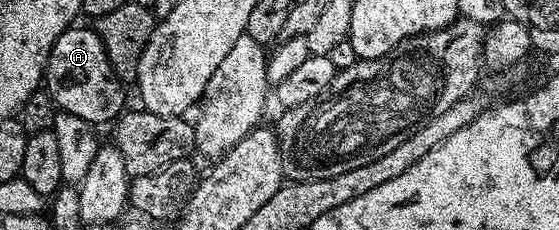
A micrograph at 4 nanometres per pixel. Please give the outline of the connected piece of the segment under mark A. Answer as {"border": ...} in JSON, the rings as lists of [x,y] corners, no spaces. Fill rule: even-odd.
{"border":[[[74,24],[63,31],[59,40],[51,48],[49,58],[45,61],[45,73],[43,75],[44,89],[49,92],[49,99],[58,111],[75,116],[79,120],[87,120],[94,124],[100,122],[112,123],[126,109],[125,90],[120,78],[114,76],[109,63],[107,52],[103,48],[103,40],[97,35],[96,29],[89,30],[82,24]]]}

